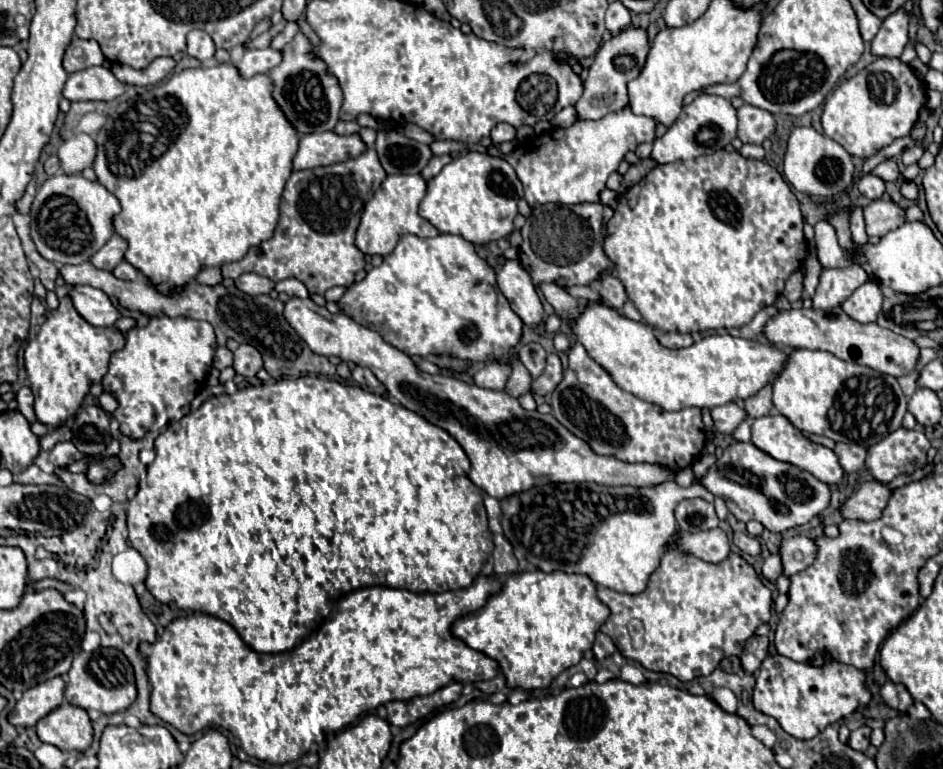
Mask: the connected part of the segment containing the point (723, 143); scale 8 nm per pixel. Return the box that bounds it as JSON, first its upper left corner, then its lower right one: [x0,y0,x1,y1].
[652,94,736,164]

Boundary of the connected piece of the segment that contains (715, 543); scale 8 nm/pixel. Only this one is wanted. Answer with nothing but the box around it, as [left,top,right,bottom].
[676,528,730,562]

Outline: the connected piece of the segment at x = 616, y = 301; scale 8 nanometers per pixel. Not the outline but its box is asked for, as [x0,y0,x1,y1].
[600,272,628,308]

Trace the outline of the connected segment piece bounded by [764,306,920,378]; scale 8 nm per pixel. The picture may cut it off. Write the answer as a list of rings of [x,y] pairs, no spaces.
[[[840,306],[830,308],[830,310],[814,310],[814,308],[804,310],[802,308],[802,310],[778,312],[766,324],[764,334],[772,344],[784,344],[788,348],[826,350],[846,362],[862,364],[872,370],[890,374],[894,378],[914,372],[916,362],[920,358],[920,348],[912,340],[908,340],[900,334],[892,334],[892,330],[884,330],[878,324],[856,322],[854,318],[844,314],[844,310]]]

